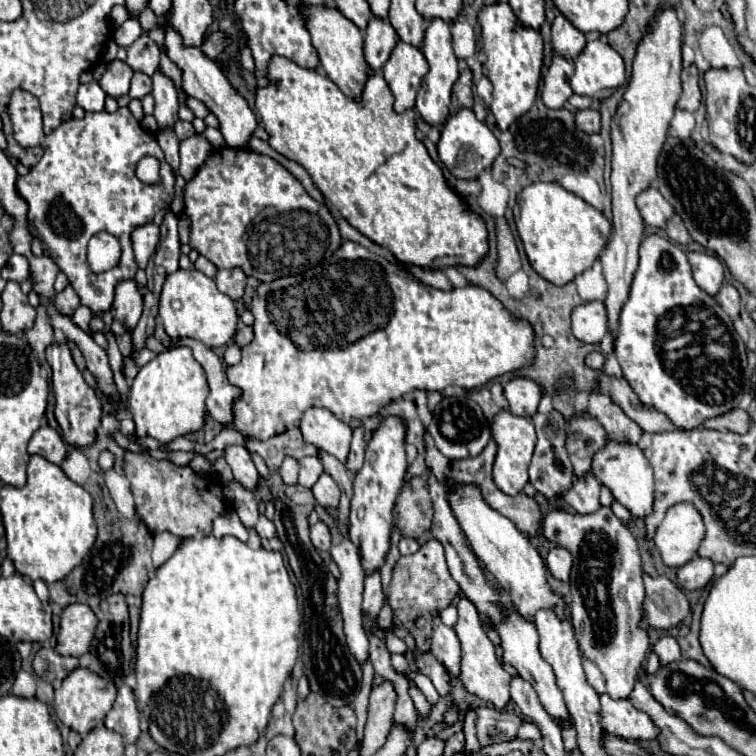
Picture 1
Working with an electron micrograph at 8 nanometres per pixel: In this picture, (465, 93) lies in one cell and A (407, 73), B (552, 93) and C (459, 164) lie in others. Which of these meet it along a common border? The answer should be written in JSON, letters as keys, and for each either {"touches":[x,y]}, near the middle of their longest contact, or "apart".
{"A":"apart","B":"apart","C":{"touches":[461,108]}}

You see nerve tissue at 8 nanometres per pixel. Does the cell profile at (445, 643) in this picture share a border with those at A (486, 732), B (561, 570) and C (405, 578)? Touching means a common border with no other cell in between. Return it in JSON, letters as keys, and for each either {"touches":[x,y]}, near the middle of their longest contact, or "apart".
{"A":"apart","B":"apart","C":{"touches":[432,631]}}

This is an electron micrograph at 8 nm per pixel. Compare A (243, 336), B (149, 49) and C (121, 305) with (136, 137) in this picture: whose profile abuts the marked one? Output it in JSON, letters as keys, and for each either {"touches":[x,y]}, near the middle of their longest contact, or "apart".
{"A":"apart","B":"apart","C":{"touches":[114,289]}}

